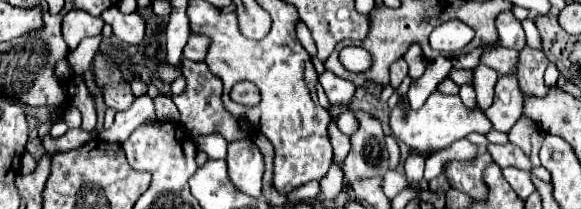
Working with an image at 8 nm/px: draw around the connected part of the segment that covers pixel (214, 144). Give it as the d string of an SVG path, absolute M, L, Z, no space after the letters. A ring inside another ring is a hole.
M212 134L210 136L196 136L194 142L196 142L198 150L208 154L208 158L226 158L228 142L222 136L218 136L218 134L214 134L214 136Z

